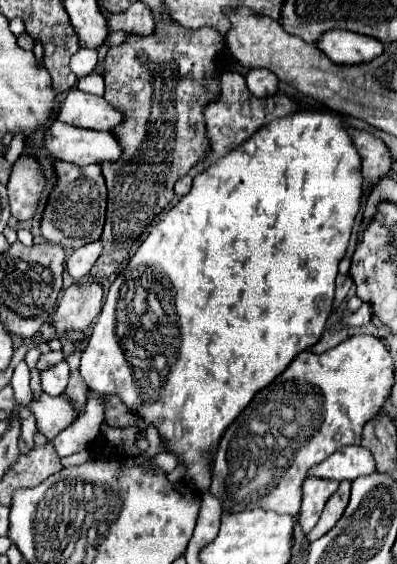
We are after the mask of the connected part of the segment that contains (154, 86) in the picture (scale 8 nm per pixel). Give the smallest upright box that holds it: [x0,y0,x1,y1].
[91,21,225,281]

